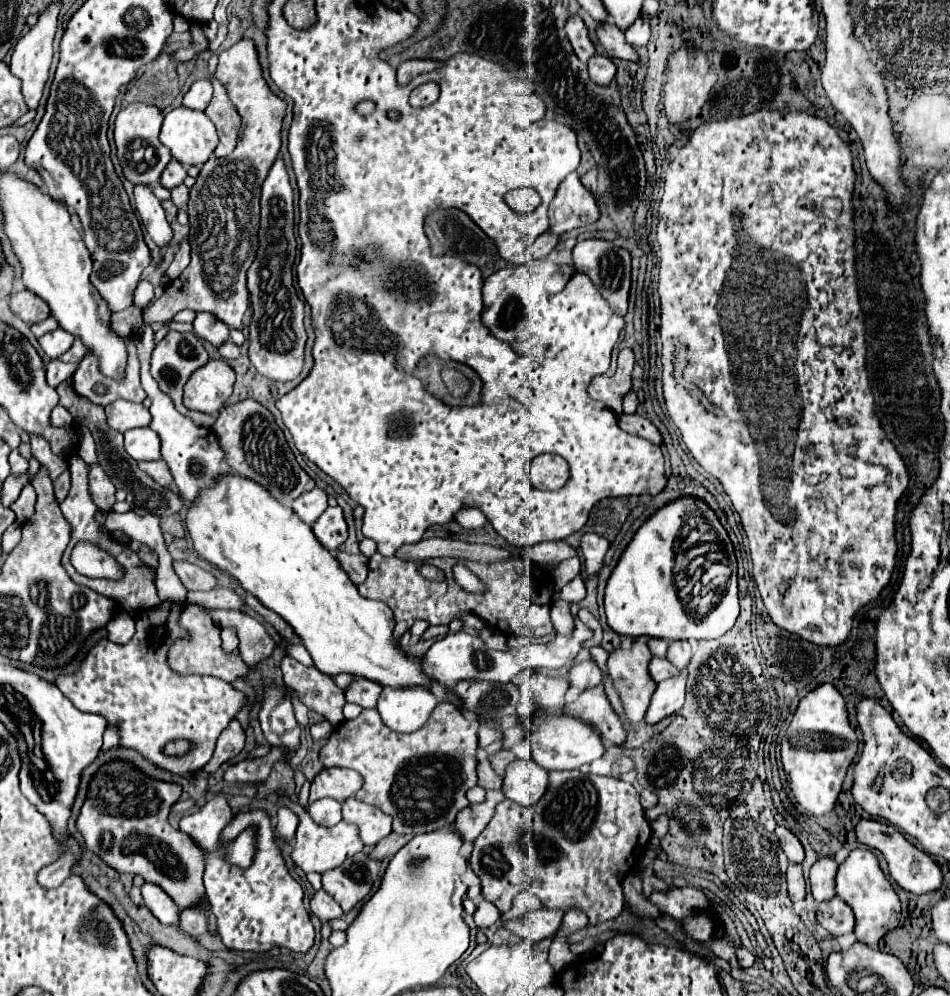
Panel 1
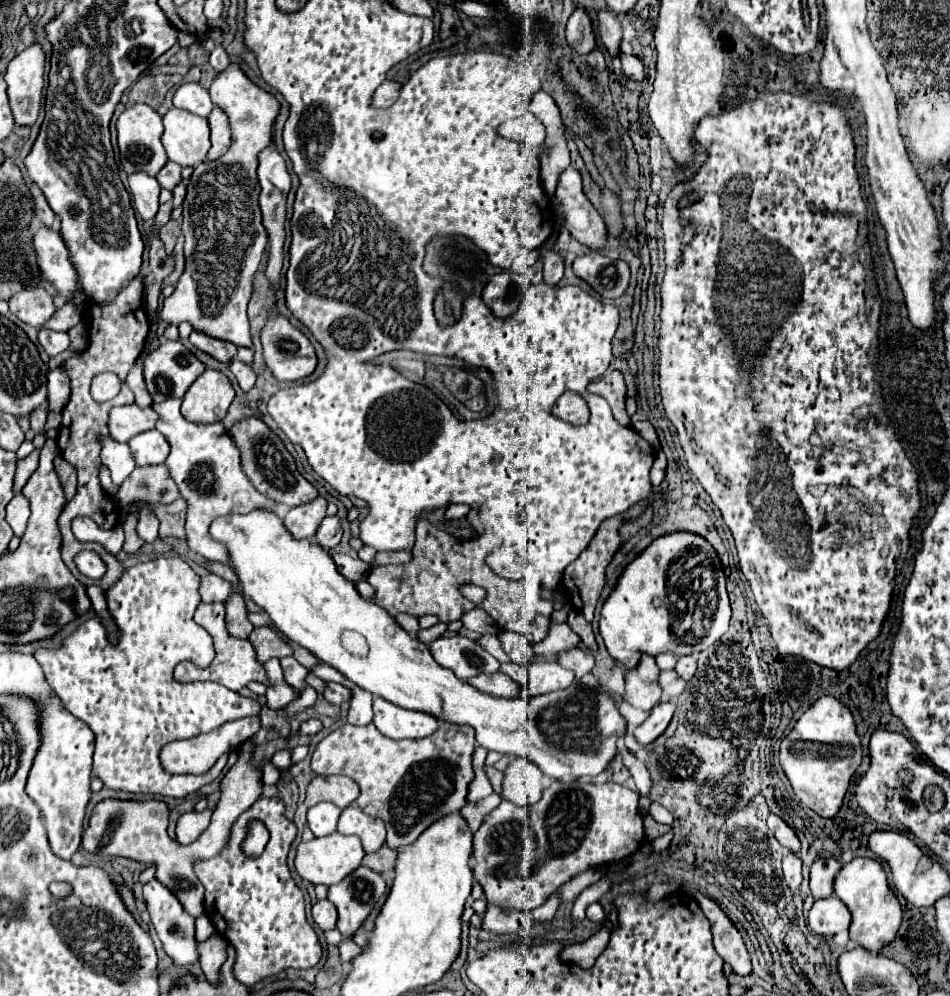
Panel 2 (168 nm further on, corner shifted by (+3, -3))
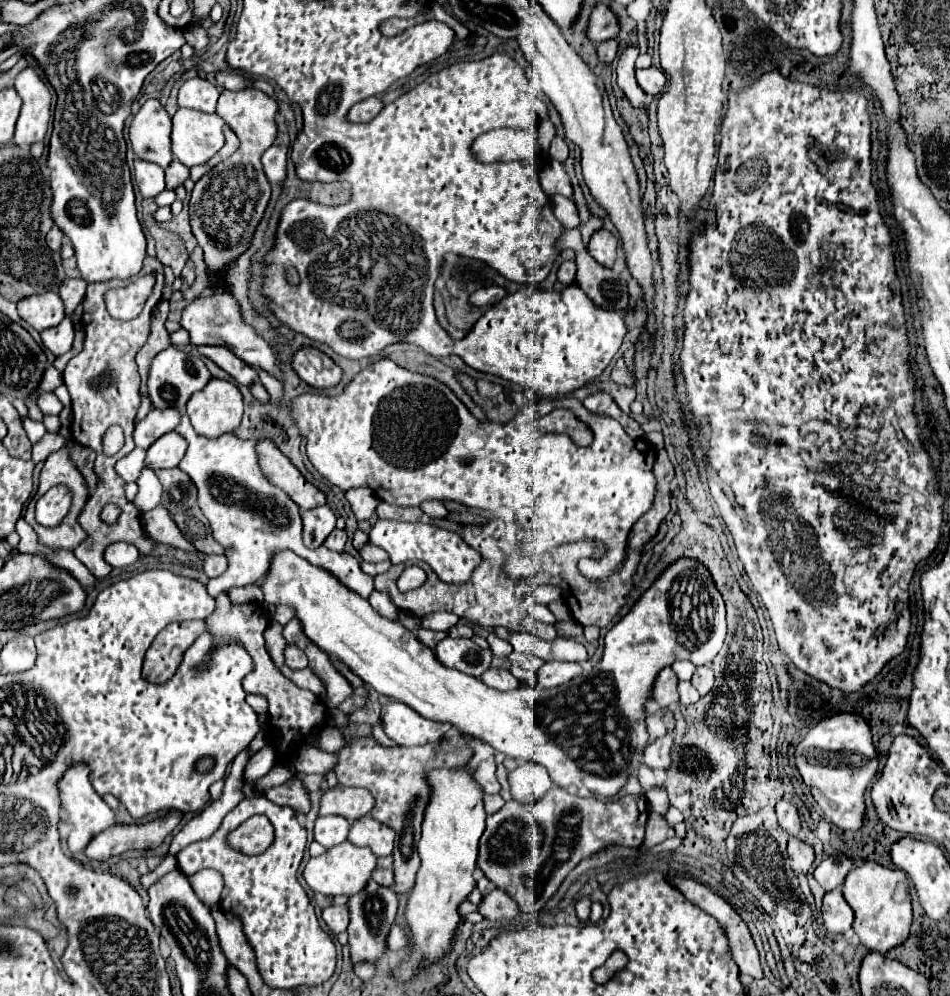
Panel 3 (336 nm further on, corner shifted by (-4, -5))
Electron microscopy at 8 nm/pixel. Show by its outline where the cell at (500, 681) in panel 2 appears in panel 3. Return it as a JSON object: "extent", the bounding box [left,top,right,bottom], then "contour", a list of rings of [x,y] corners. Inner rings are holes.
{"extent":[481,668,519,690],"contour":[[[489,668],[487,672],[481,674],[481,680],[487,686],[499,688],[499,690],[511,690],[519,686],[519,680],[509,670],[503,670],[503,668]]]}

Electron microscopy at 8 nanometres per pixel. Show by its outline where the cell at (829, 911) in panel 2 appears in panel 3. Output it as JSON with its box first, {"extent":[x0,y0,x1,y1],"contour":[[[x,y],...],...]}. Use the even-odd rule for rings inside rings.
{"extent":[821,890,853,934],"contour":[[[831,890],[825,894],[821,914],[823,914],[823,924],[831,934],[843,934],[853,924],[853,910],[843,898],[841,890]]]}

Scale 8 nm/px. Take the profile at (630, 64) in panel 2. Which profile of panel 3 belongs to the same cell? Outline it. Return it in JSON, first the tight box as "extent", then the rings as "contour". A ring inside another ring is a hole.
{"extent":[637,66,667,96],"contour":[[[651,66],[651,68],[645,68],[645,70],[637,70],[637,82],[647,94],[657,96],[665,88],[667,80],[665,80],[665,74],[659,68]]]}

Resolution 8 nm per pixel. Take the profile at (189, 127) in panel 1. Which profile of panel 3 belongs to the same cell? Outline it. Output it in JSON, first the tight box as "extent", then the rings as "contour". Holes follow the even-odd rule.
{"extent":[173,108,225,168],"contour":[[[179,108],[173,116],[173,154],[179,162],[193,168],[205,164],[225,144],[223,120],[217,114]]]}

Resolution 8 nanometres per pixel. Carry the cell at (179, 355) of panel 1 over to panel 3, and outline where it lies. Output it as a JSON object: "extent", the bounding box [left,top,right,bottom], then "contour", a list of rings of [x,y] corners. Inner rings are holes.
{"extent":[149,346,211,410],"contour":[[[169,346],[167,350],[159,352],[155,358],[153,358],[153,364],[151,364],[151,370],[149,370],[149,400],[153,404],[153,408],[177,408],[177,410],[183,410],[187,400],[191,398],[191,394],[199,392],[207,382],[211,380],[211,374],[209,370],[205,368],[203,360],[199,356],[193,356],[193,354],[187,354],[175,346]]]}

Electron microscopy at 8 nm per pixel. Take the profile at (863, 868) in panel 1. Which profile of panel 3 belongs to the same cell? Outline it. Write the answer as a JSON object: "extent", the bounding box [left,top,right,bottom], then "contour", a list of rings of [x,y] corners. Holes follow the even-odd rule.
{"extent":[843,862,913,954],"contour":[[[865,862],[863,866],[853,868],[847,874],[843,882],[843,896],[855,912],[853,930],[865,948],[885,954],[887,950],[901,946],[907,940],[913,920],[913,908],[909,880],[901,870],[891,870],[877,862]]]}

